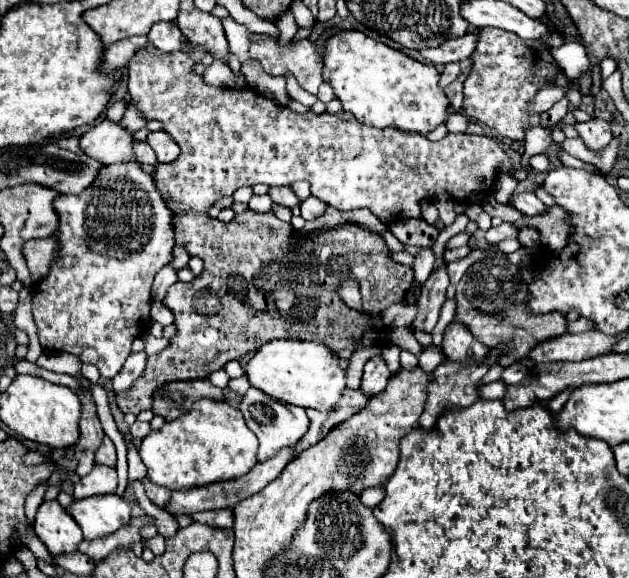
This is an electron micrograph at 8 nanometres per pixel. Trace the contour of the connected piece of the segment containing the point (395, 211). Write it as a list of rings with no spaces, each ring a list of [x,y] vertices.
[[[148,43],[142,51],[138,51],[138,55],[134,55],[134,59],[130,61],[128,65],[128,91],[130,91],[130,97],[132,97],[132,103],[134,107],[142,113],[142,117],[146,121],[160,121],[164,125],[164,131],[180,145],[180,155],[176,161],[172,163],[158,163],[154,167],[154,183],[162,195],[162,199],[166,201],[166,205],[172,209],[172,211],[208,211],[222,195],[232,195],[238,187],[244,187],[244,185],[256,185],[256,183],[266,183],[266,185],[292,185],[294,181],[308,181],[310,187],[312,187],[312,195],[326,201],[330,207],[338,209],[338,211],[350,211],[350,209],[360,209],[360,207],[366,207],[370,209],[384,225],[392,223],[392,221],[398,221],[398,219],[406,219],[406,217],[418,217],[418,205],[422,199],[434,199],[436,195],[440,193],[448,193],[452,195],[454,199],[470,199],[472,195],[482,195],[482,193],[490,193],[492,187],[494,187],[494,181],[498,179],[500,173],[508,173],[508,175],[514,175],[516,169],[512,165],[512,159],[508,157],[508,153],[500,147],[500,143],[492,137],[486,137],[486,135],[470,135],[470,133],[448,133],[444,139],[440,141],[430,141],[426,139],[424,135],[420,133],[406,133],[406,131],[398,131],[396,127],[390,127],[390,129],[376,129],[376,127],[366,127],[364,123],[356,121],[354,115],[346,113],[346,111],[340,111],[336,115],[330,115],[330,113],[322,113],[322,115],[316,115],[314,111],[308,111],[308,113],[294,113],[292,109],[288,107],[278,107],[272,99],[266,99],[264,95],[256,93],[254,89],[222,89],[222,87],[212,87],[212,85],[206,85],[204,83],[204,77],[202,75],[196,75],[194,73],[194,65],[202,59],[202,49],[196,47],[192,49],[190,53],[180,53],[180,51],[174,51],[174,53],[162,53],[158,51],[156,47],[152,47],[152,43]]]

